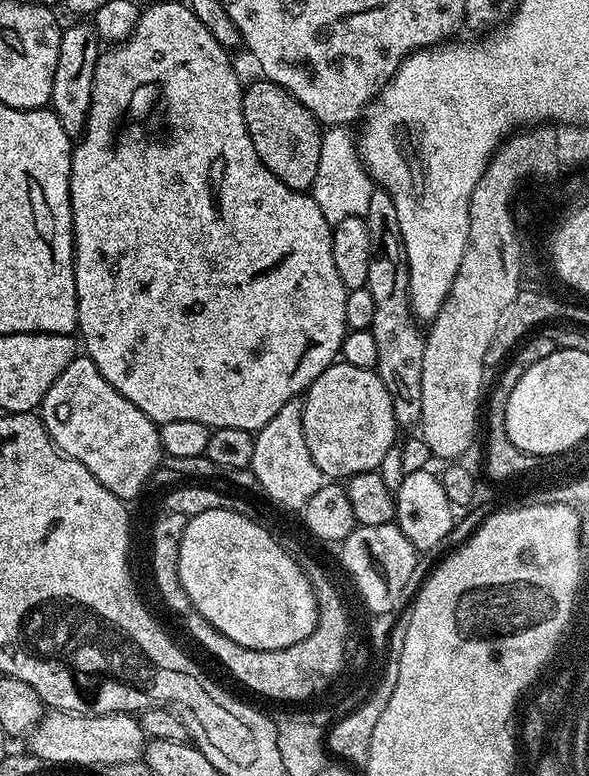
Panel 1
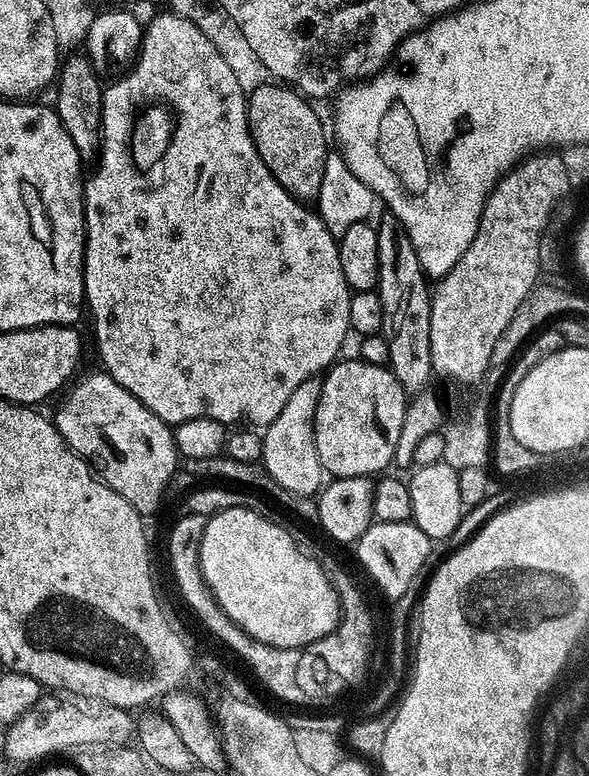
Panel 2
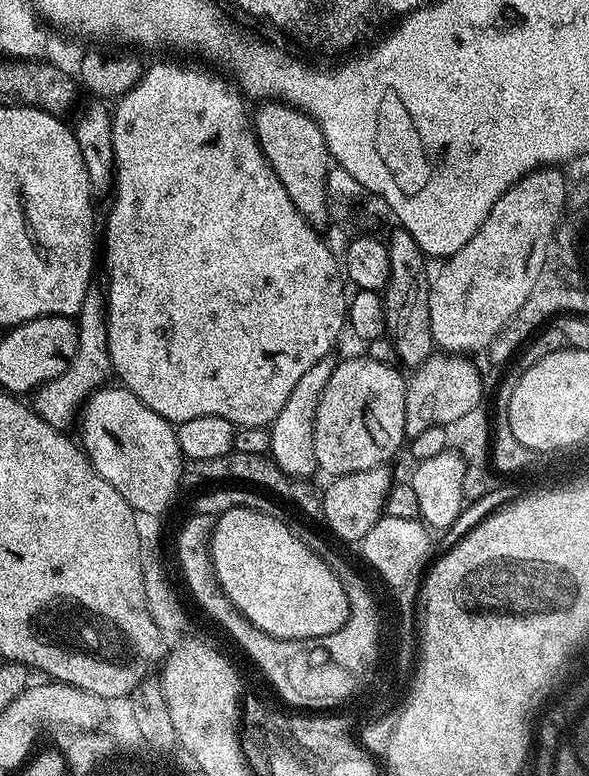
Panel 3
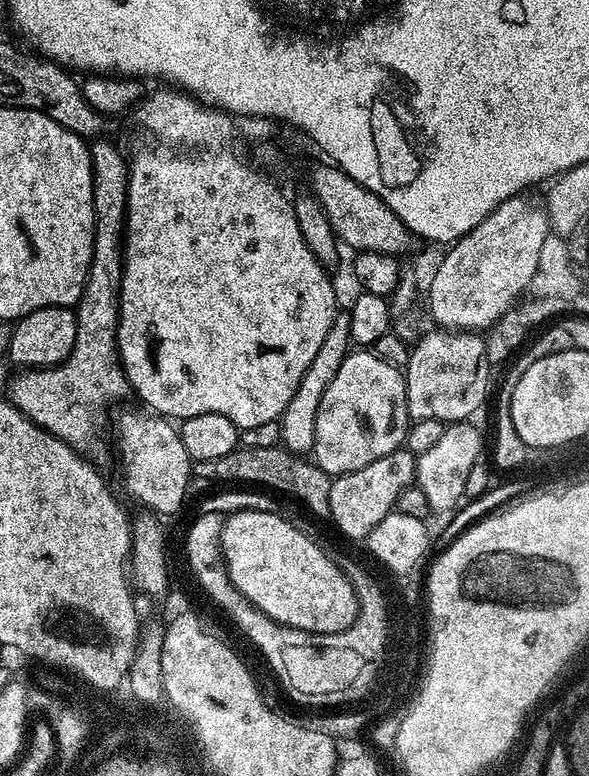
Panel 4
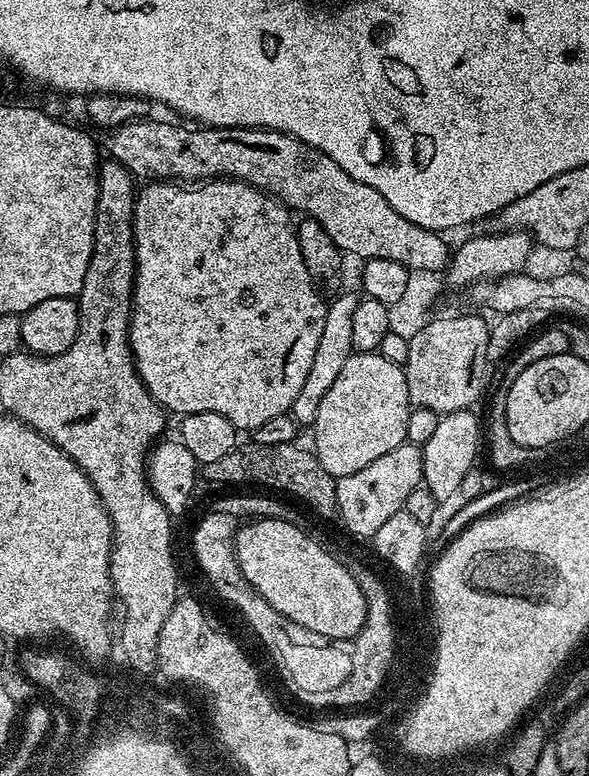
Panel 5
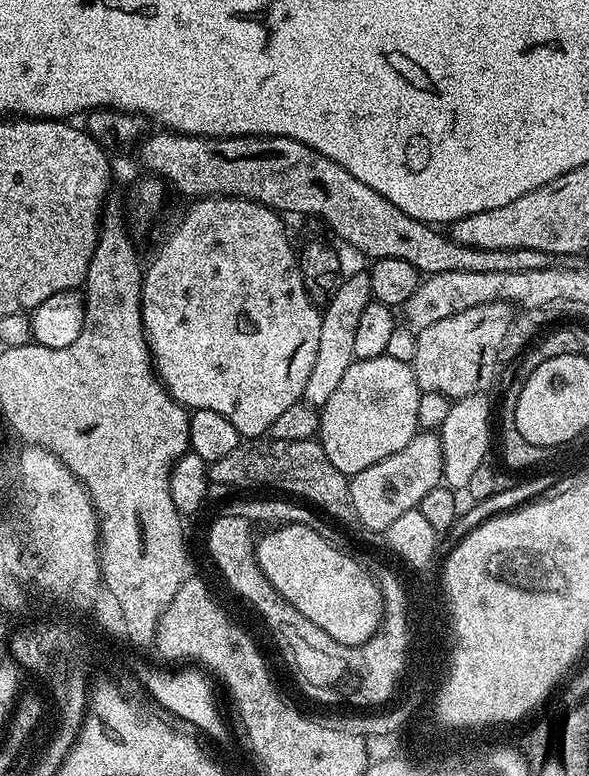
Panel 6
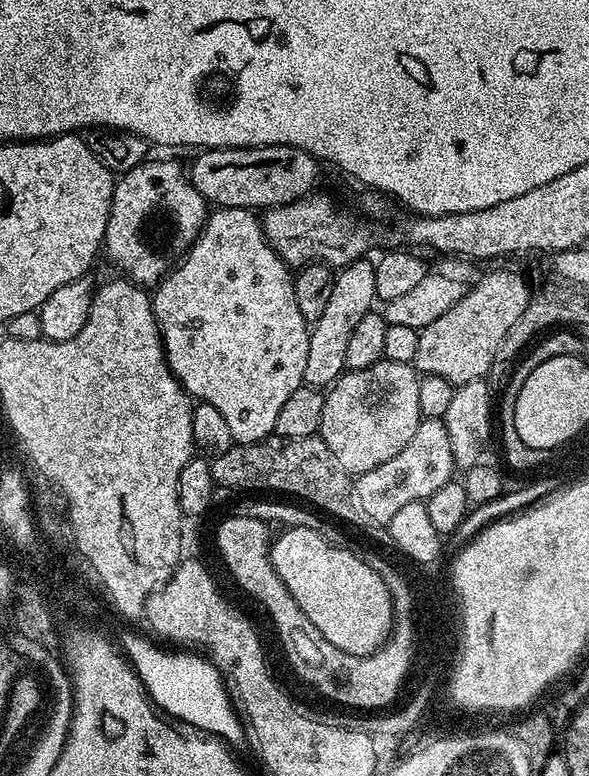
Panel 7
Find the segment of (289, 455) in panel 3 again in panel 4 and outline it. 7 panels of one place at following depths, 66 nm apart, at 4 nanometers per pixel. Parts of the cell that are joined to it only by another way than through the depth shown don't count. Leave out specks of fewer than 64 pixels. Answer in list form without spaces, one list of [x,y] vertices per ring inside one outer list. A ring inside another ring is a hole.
[[[346,314],[337,315],[335,322],[332,323],[326,334],[326,339],[322,342],[322,346],[318,346],[318,354],[314,354],[314,362],[310,362],[298,390],[294,390],[294,396],[290,398],[283,416],[278,421],[280,440],[288,451],[297,454],[311,453],[318,402],[322,402],[322,394],[326,394],[326,386],[330,386],[334,374],[338,374],[338,366],[342,366],[342,362],[347,358],[351,344],[350,318]]]

